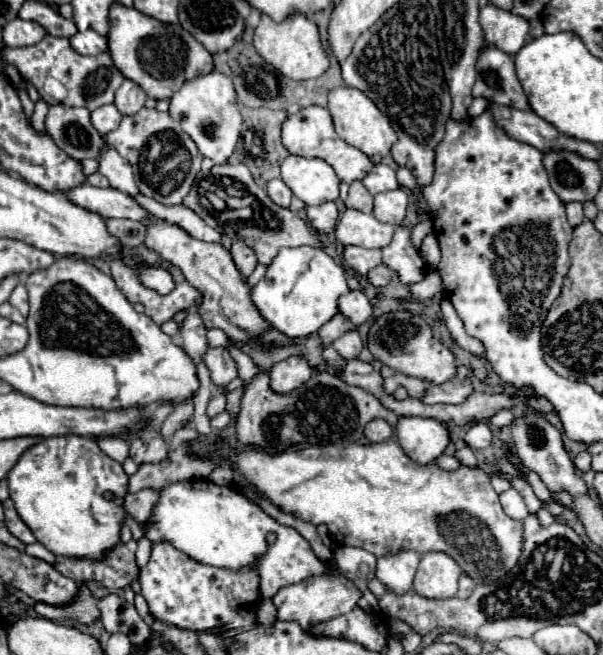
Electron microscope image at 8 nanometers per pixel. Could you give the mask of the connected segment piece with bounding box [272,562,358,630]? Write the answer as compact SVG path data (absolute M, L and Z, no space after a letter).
M330 562L330 566L334 570L332 576L306 578L306 580L298 582L298 584L290 584L290 586L280 588L276 592L276 596L272 598L272 602L276 606L276 620L282 620L282 622L298 622L304 630L308 630L316 622L324 622L324 620L330 620L332 616L350 612L356 606L358 592L342 578L342 574L334 566L334 562Z

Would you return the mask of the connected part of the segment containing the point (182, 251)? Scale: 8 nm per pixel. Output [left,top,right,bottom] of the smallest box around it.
[144,216,270,342]

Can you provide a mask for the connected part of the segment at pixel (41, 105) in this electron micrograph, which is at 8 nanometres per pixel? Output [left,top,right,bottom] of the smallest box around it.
[31,99,48,133]

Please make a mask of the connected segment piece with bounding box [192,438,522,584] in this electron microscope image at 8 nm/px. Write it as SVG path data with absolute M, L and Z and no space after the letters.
M204 438L192 444L198 454L208 454L218 450L230 456L238 464L244 478L248 478L266 498L270 498L284 512L292 512L310 524L326 524L340 546L356 546L372 552L376 558L402 552L406 548L426 554L426 552L446 552L456 564L468 574L476 584L492 584L506 576L518 556L522 554L522 522L504 514L498 494L490 484L490 476L482 468L460 466L454 472L446 472L436 464L418 466L412 462L394 440L380 444L350 444L346 448L320 448L308 446L296 452L282 452L276 456L264 454L246 446L242 452L232 454L224 444Z

